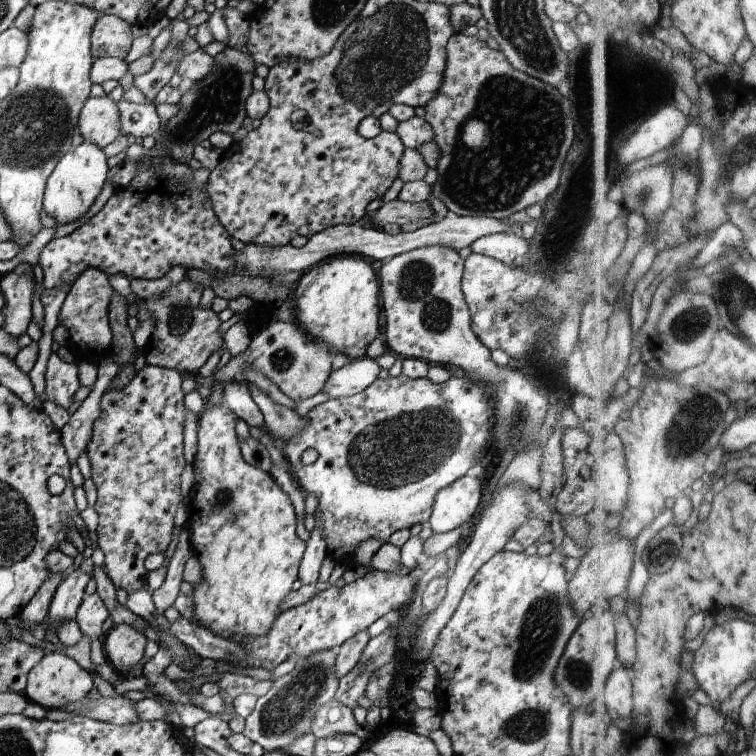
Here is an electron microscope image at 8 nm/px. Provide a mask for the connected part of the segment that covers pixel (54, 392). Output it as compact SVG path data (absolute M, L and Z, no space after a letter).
M52 352L45 376L44 399L50 399L67 410L72 404L72 396L80 387L76 362L63 362L58 353Z

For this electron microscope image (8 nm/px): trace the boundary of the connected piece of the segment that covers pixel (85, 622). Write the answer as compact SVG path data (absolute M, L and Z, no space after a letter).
M93 593L80 603L75 621L78 623L81 633L88 636L92 642L96 639L103 639L102 626L108 616L111 614L108 612L107 606L97 593Z

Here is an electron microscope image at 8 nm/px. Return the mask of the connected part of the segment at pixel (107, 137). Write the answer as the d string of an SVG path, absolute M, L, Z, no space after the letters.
M107 96L95 97L84 103L79 114L79 131L84 141L103 149L114 142L121 127L118 105Z

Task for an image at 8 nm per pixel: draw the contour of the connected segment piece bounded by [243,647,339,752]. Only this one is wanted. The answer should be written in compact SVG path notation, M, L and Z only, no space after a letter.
M334 647L302 657L291 672L271 681L270 690L257 698L254 710L245 718L243 733L250 740L258 742L265 752L286 752L297 738L310 733L316 713L334 700L339 687L339 676L335 673L338 653L339 649Z

